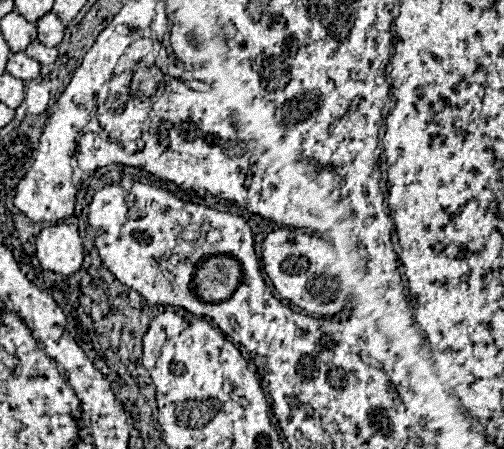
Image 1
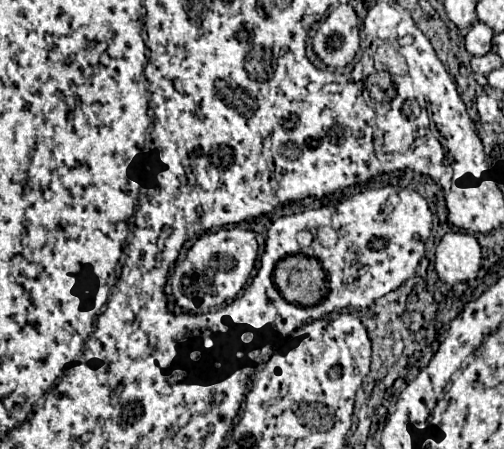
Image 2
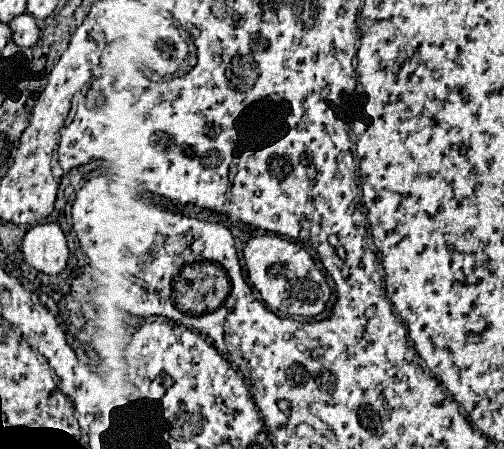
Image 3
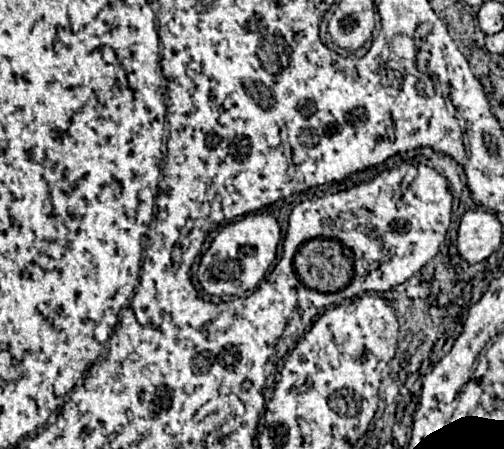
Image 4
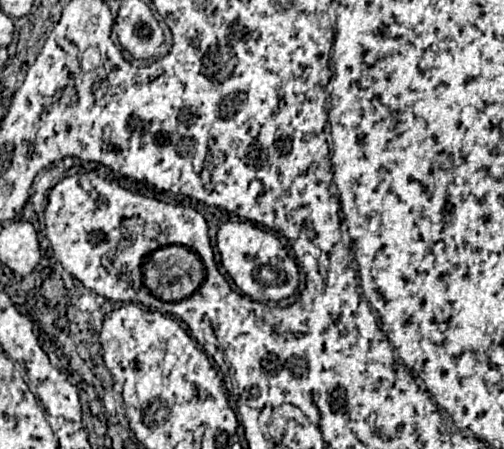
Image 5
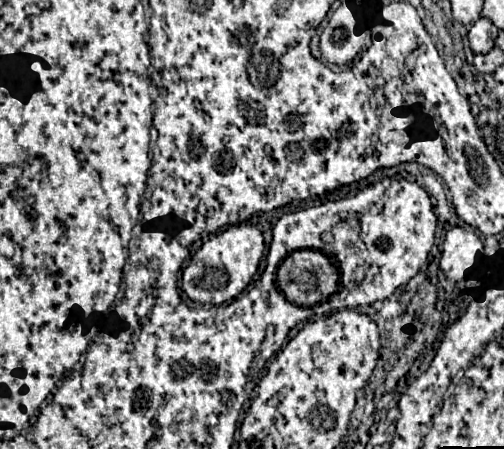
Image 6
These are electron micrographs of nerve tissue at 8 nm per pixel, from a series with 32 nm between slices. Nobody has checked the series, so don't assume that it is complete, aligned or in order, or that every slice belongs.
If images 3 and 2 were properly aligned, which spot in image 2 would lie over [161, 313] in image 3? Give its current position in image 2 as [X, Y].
[341, 305]

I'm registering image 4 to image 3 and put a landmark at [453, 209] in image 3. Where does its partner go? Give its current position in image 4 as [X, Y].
[67, 196]

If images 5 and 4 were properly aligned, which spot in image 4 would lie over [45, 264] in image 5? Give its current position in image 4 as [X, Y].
[453, 252]

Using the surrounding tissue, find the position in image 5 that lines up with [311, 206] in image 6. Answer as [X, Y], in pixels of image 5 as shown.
[168, 200]

